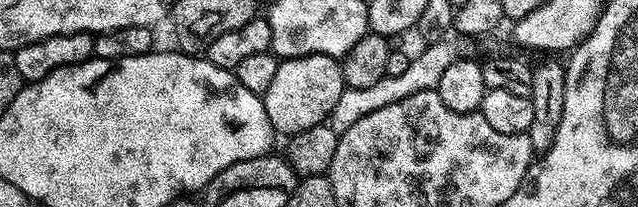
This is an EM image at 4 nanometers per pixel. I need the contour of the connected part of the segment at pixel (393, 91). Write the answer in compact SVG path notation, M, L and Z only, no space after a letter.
M433 41L426 46L426 50L411 59L408 69L399 76L384 77L380 82L368 87L366 90L356 90L355 88L343 89L336 106L328 117L328 126L334 133L342 135L353 123L358 122L365 114L372 110L378 110L381 106L391 105L392 102L400 101L402 98L410 97L414 93L435 91L440 82L441 75L447 70L451 62L456 58L456 52L448 44L449 41Z

